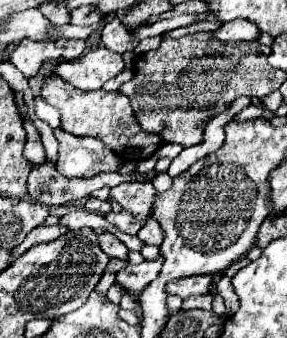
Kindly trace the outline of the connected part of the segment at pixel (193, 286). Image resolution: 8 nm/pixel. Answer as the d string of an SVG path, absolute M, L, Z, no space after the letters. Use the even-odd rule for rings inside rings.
M212 274L188 276L188 278L180 278L178 282L170 282L168 290L170 290L170 294L178 294L178 296L182 296L182 298L198 296L198 294L206 294L206 292L210 292L212 280L214 280Z

